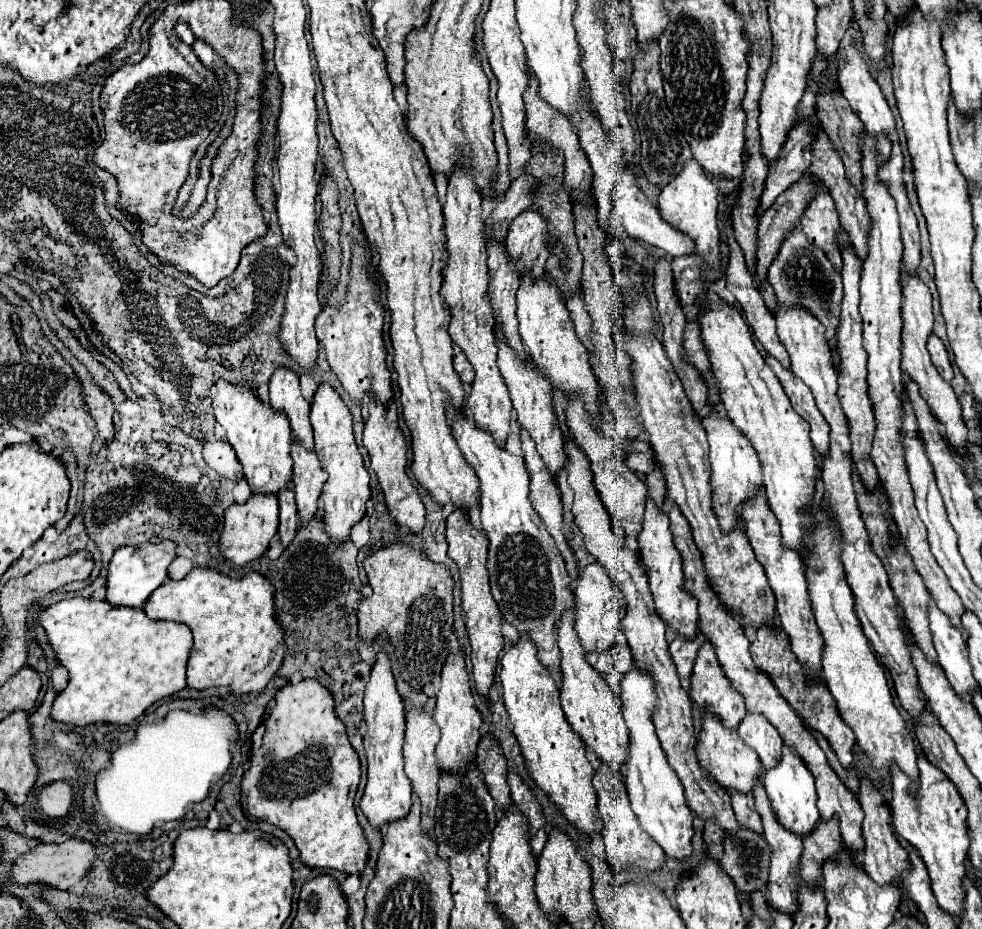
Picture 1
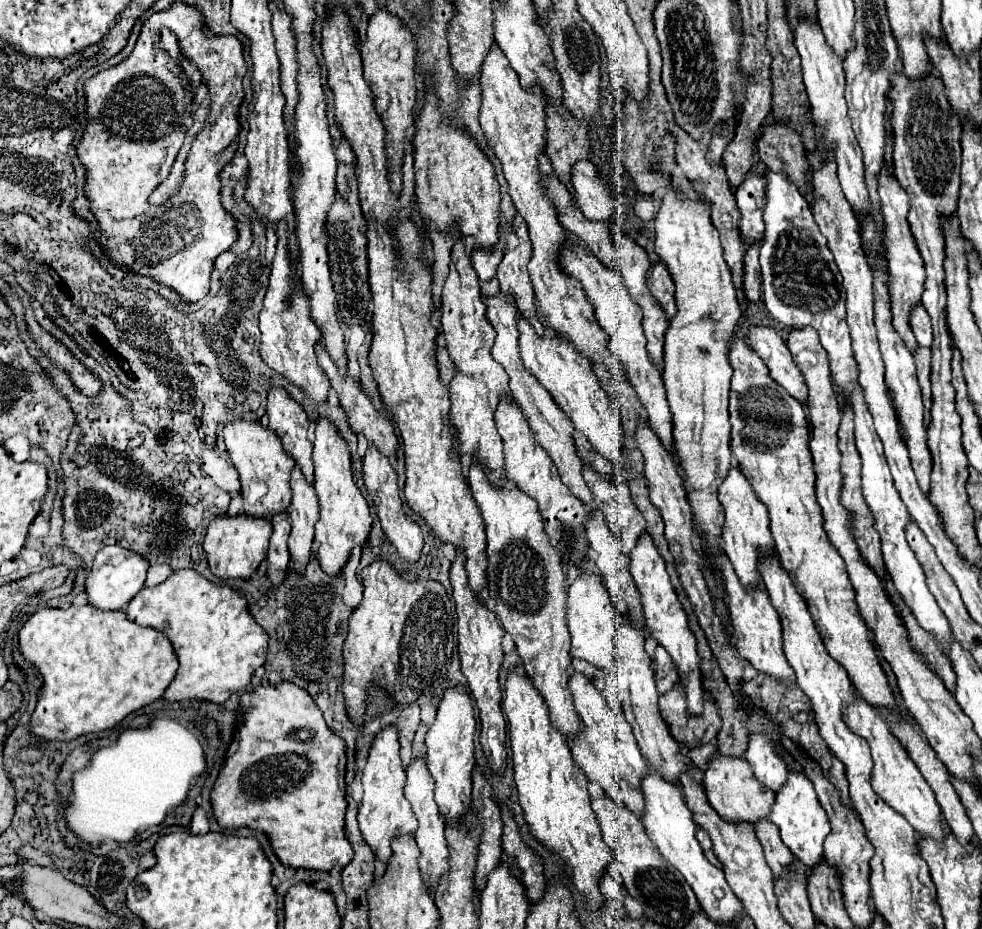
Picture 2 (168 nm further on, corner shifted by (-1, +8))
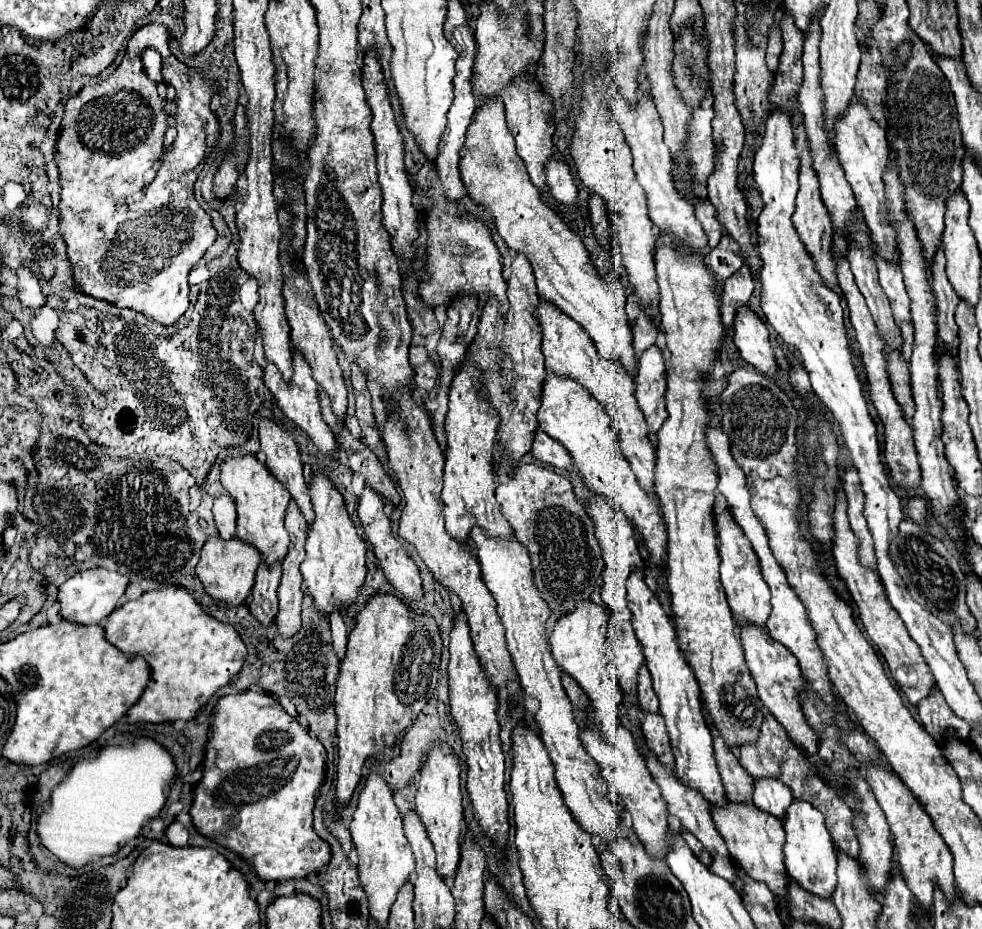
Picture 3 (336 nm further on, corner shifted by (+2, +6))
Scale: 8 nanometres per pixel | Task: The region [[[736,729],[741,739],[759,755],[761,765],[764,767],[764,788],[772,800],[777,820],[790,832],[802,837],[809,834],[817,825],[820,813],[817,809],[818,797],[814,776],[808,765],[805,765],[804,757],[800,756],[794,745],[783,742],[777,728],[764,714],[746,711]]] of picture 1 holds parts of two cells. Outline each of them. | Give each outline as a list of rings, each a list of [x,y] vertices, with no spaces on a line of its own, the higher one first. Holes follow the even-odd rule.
[[[746,711],[736,729],[741,739],[759,755],[764,771],[771,769],[777,763],[784,742],[768,717],[761,713]]]
[[[786,742],[782,745],[780,757],[771,769],[764,771],[764,788],[772,800],[772,807],[777,820],[785,825],[790,832],[809,834],[817,825],[820,813],[817,809],[817,794],[814,776],[805,765],[804,757],[800,756],[794,745]]]

